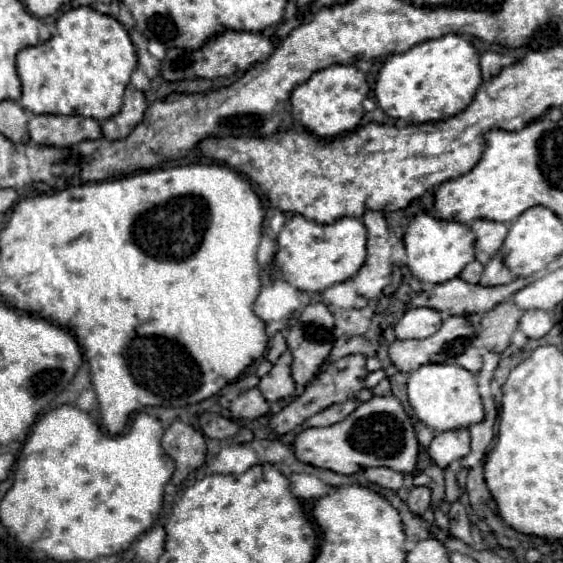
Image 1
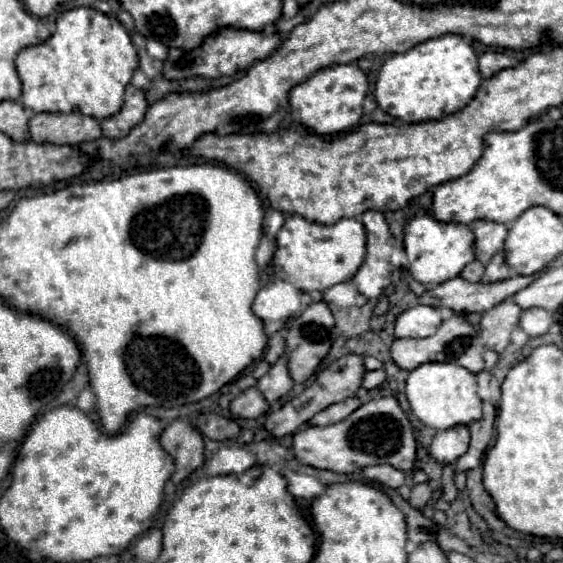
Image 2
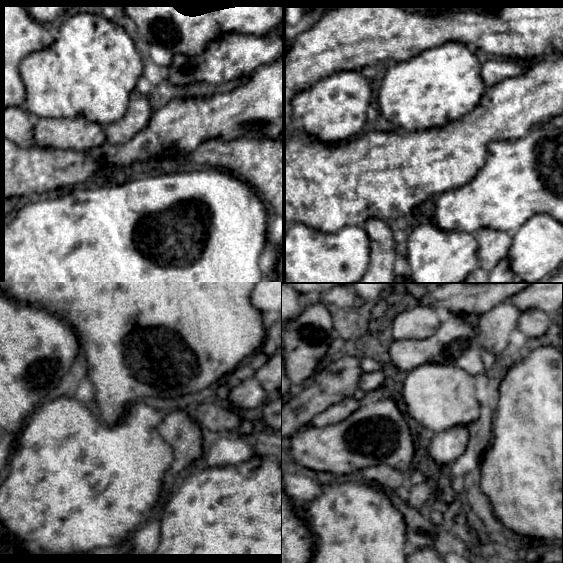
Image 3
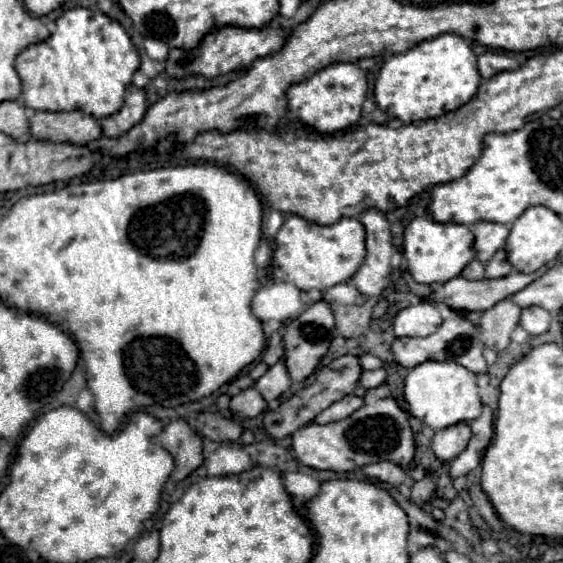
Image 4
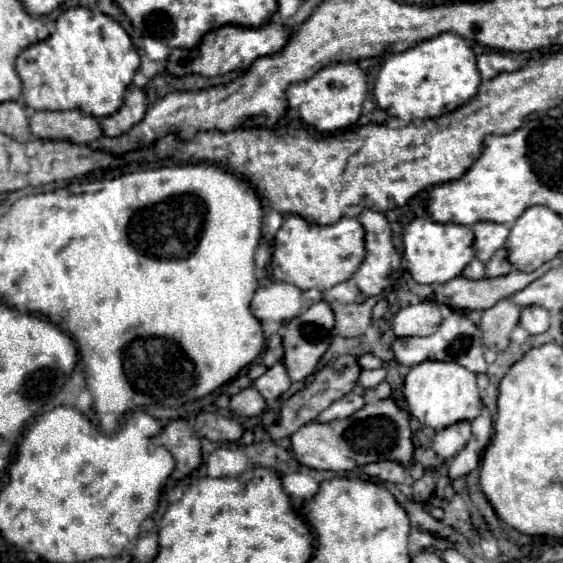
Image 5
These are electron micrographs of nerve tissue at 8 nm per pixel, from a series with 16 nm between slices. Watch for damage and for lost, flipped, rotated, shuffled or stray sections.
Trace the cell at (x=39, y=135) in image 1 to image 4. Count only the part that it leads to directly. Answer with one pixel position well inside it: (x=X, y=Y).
(x=78, y=127)

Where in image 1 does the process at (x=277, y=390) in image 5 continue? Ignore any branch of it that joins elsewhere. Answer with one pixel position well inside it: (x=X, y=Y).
(x=277, y=385)

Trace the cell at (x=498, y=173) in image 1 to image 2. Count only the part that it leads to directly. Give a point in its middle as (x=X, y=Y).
(x=551, y=163)

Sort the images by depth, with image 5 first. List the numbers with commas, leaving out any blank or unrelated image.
5, 4, 3, 2, 1

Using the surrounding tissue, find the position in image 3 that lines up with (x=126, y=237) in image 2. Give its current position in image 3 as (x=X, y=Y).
(x=130, y=243)

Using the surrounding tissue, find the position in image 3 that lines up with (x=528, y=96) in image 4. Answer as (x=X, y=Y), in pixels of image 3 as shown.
(x=532, y=104)

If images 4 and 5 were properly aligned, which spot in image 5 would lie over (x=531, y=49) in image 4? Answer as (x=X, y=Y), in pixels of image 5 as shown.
(x=531, y=49)

